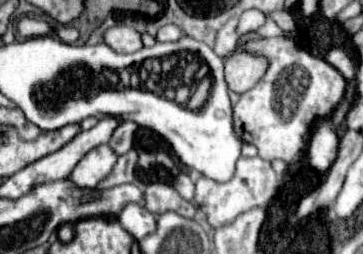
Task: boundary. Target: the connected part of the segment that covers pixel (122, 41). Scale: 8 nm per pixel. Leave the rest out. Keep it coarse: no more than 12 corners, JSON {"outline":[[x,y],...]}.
{"outline":[[127,24],[109,28],[105,44],[123,54],[143,48],[141,34]]}

